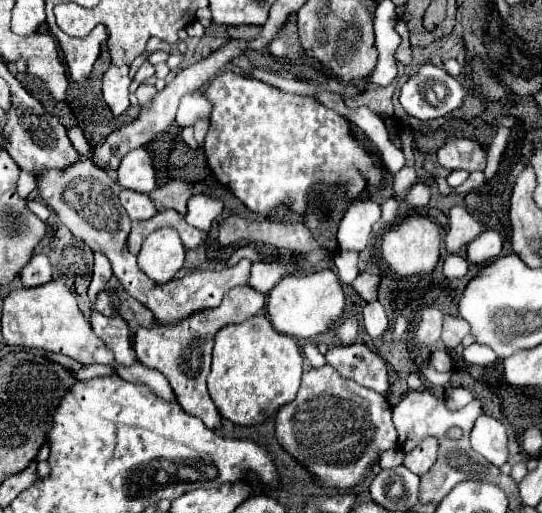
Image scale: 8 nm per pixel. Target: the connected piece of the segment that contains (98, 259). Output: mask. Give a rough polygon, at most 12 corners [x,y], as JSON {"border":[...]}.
{"border":[[95,252],[93,280],[89,298],[95,302],[97,292],[113,276],[105,254]]}

